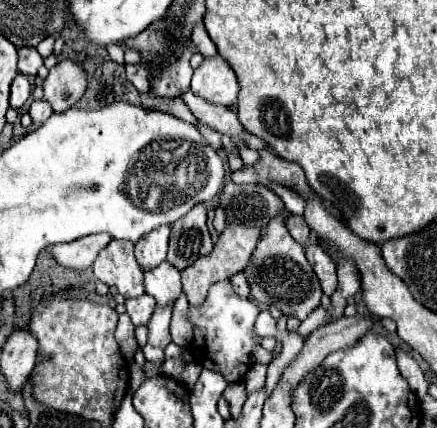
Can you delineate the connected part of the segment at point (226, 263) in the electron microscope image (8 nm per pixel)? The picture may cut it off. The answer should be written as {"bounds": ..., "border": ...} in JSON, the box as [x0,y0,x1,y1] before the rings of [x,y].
{"bounds":[182,222,266,304],"border":[[[226,222],[224,232],[220,234],[212,252],[206,254],[204,258],[198,258],[198,262],[194,262],[192,266],[188,266],[182,272],[182,286],[184,286],[184,292],[188,296],[188,302],[202,304],[206,300],[208,288],[214,282],[226,280],[226,278],[234,276],[236,272],[242,272],[244,266],[248,266],[256,246],[258,246],[258,240],[264,236],[264,230],[266,230],[266,226],[248,226],[248,224],[240,224],[240,222]]]}

